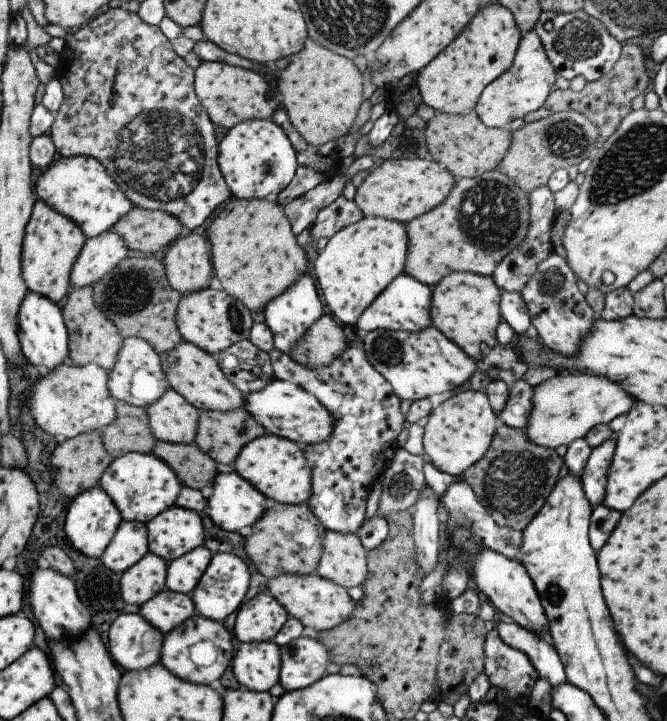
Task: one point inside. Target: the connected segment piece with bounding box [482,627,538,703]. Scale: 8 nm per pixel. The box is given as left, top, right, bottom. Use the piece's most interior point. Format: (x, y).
(506, 667)

